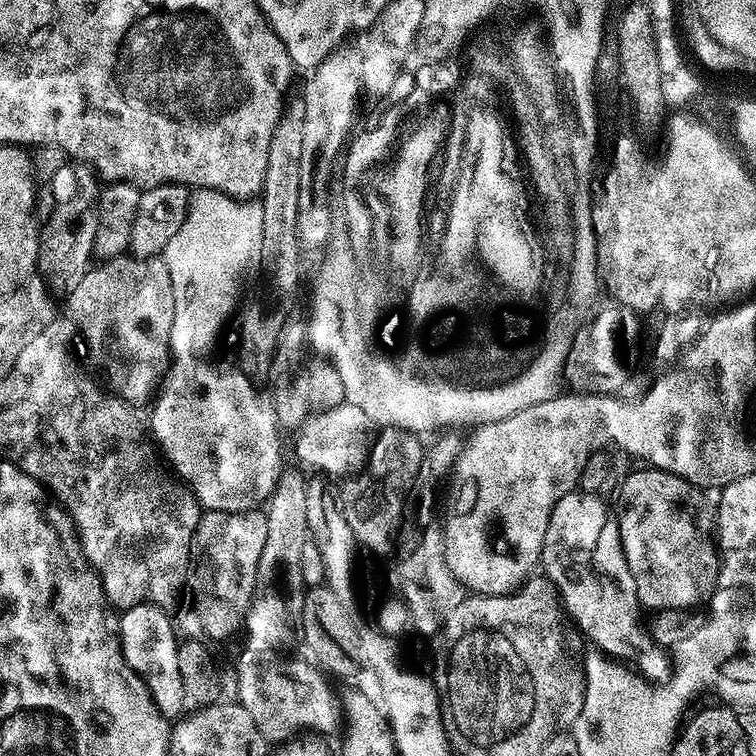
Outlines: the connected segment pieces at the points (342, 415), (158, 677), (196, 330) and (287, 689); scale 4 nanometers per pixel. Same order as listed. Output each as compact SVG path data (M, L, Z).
M343 402L333 408L327 409L327 411L320 410L315 414L308 417L304 424L302 431L299 433L300 441L296 444L296 452L309 464L312 468L317 468L317 473L324 474L324 471L329 468L334 475L340 476L339 478L347 477L349 474L356 474L360 467L369 463L374 447L373 433L368 433L368 427L370 427L370 421L366 410L362 410L358 406Z
M140 604L136 608L123 609L120 645L129 673L150 694L160 715L172 722L185 715L186 705L182 694L182 678L178 675L178 650L181 641L176 640L176 628L168 615L165 609L157 608L154 604Z
M200 190L191 197L188 213L178 226L174 238L164 247L162 259L170 272L170 282L174 286L174 326L172 327L173 345L193 344L196 348L212 348L220 336L220 327L228 320L228 315L236 308L236 283L240 271L248 263L255 261L260 254L262 242L262 218L244 212L242 208L232 208L232 198L216 200L216 192Z
M248 660L236 668L235 699L250 714L265 741L291 741L300 727L313 728L313 733L332 732L336 720L332 717L332 692L328 689L329 677L315 663L308 662L300 681L295 684L280 668L259 668Z

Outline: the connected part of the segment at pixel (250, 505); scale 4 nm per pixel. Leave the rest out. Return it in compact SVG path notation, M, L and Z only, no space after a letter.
M178 356L168 365L168 372L164 376L158 389L158 395L154 400L156 406L152 410L152 428L150 424L150 432L158 445L159 451L162 453L163 459L170 465L171 471L191 488L196 496L196 501L200 503L201 509L208 512L247 512L255 509L259 500L264 502L269 499L279 480L280 472L286 467L284 452L280 449L282 431L273 408L273 401L267 395L264 397L259 392L260 388L253 383L253 380L239 370L231 372L228 368L215 368L214 365L207 364L204 360L195 360L192 356Z

